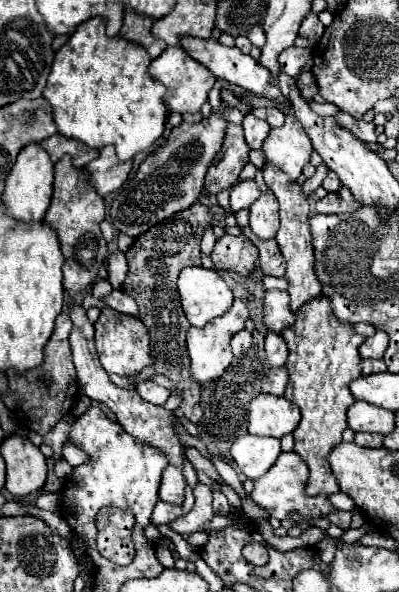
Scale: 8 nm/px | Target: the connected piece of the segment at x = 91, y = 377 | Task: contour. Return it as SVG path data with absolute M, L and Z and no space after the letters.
M74 304L74 306L70 306L70 318L74 320L74 330L70 334L70 346L72 346L72 354L74 354L74 366L76 366L76 374L78 374L80 392L86 394L90 400L106 404L116 414L118 424L132 438L136 438L138 442L144 442L144 444L150 444L150 446L162 450L172 466L184 468L184 464L186 464L184 446L182 446L182 442L180 442L180 438L178 438L178 434L174 430L176 416L174 416L174 412L166 410L164 406L156 406L156 404L164 404L168 400L170 390L166 390L164 386L158 386L154 382L140 382L136 386L138 392L136 390L124 390L124 388L118 388L116 384L112 384L110 378L108 378L108 374L106 374L106 370L98 362L98 354L96 354L96 346L94 346L94 326L86 318L86 310L82 306Z

